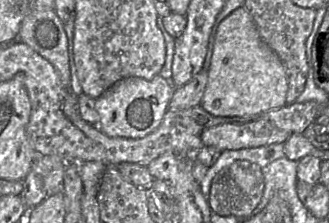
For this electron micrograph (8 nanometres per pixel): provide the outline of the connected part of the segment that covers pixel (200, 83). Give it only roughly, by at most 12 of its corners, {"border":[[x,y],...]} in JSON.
{"border":[[212,31],[202,70],[187,84],[174,89],[170,110],[200,105],[208,82],[213,52]]}

